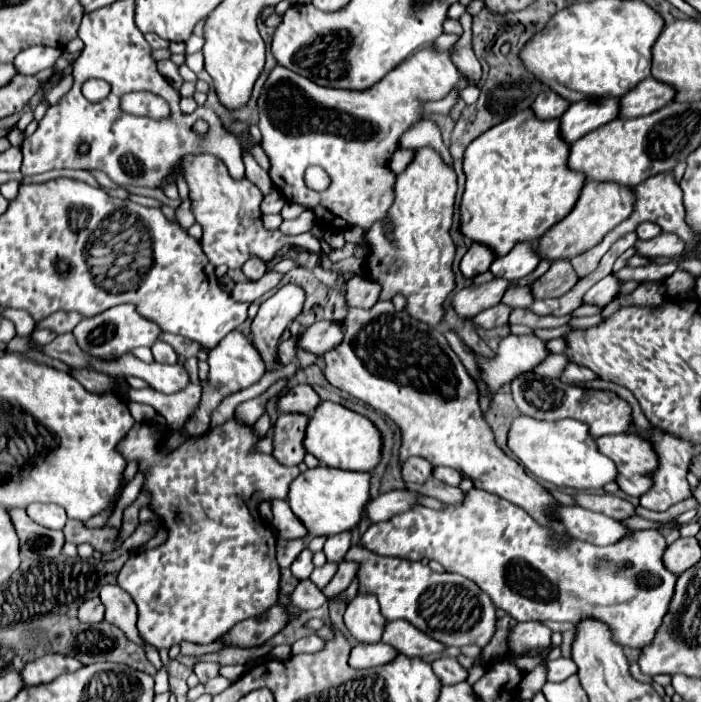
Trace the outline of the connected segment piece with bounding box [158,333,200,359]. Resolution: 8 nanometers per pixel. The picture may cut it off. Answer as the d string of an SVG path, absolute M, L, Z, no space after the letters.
M162 333L158 341L164 341L168 345L172 345L172 349L178 353L178 357L194 357L200 349L200 345L196 341L190 341L190 339L184 339L182 335L172 335L172 333Z

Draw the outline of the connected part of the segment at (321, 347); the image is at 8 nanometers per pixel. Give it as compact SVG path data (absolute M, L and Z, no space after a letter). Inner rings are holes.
M316 321L312 327L300 333L296 347L304 351L312 351L314 355L324 355L332 347L336 347L344 337L344 329L340 323Z

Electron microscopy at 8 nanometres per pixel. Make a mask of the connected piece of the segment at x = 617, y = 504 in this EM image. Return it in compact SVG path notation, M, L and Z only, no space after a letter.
M578 493L578 495L574 495L574 499L580 507L596 511L596 513L604 513L604 515L608 515L612 519L618 519L618 521L624 521L624 519L636 515L636 507L630 501L614 497L614 495Z

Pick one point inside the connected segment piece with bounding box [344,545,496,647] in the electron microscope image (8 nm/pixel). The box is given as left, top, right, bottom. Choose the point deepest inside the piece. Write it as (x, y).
(451, 609)

